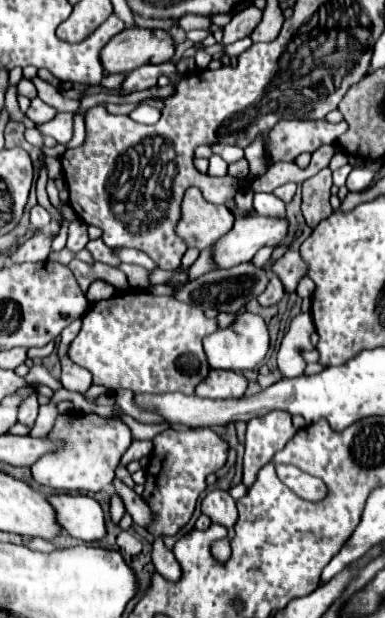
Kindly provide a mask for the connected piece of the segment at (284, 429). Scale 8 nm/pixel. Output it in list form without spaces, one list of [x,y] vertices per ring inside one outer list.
[[[273,410],[261,418],[253,418],[247,424],[245,458],[243,458],[243,484],[249,488],[257,472],[273,460],[273,456],[285,448],[295,436],[291,416],[285,410]]]

